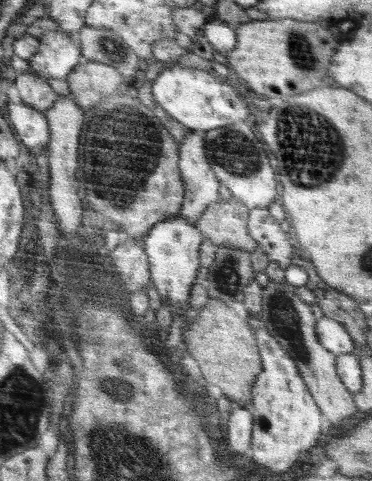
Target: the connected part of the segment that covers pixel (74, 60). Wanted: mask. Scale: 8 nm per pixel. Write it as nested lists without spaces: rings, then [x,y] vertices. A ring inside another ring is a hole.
[[[60,29],[43,35],[37,52],[28,60],[28,72],[46,80],[65,79],[83,61],[81,51],[71,40],[71,35]]]

